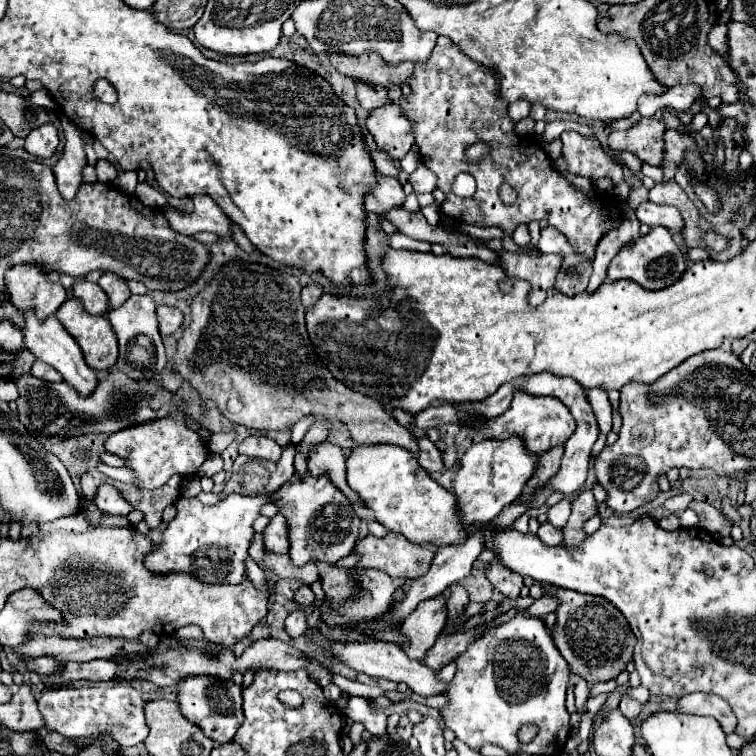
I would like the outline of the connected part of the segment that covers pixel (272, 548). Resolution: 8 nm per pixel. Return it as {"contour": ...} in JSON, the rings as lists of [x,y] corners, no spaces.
{"contour":[[[277,514],[269,520],[267,528],[263,530],[263,544],[267,552],[275,554],[287,554],[289,552],[289,540],[287,540],[287,520]]]}

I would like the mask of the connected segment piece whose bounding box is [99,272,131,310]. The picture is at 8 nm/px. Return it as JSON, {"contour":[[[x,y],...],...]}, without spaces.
{"contour":[[[105,272],[101,278],[99,278],[99,286],[105,290],[105,294],[109,296],[109,304],[111,304],[111,310],[119,308],[129,296],[129,286],[123,278],[115,276],[113,272]]]}

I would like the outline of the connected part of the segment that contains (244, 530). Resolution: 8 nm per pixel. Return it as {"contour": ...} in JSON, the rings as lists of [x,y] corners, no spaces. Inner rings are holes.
{"contour":[[[227,494],[223,500],[219,500],[213,506],[201,506],[201,502],[197,498],[179,498],[175,502],[177,506],[177,516],[169,522],[167,530],[165,530],[165,540],[163,544],[157,544],[155,550],[151,554],[147,554],[145,558],[145,566],[153,572],[173,572],[173,570],[181,570],[181,572],[189,572],[195,578],[207,582],[207,584],[239,584],[245,580],[245,564],[243,560],[247,558],[247,548],[251,544],[253,538],[253,520],[259,516],[259,508],[267,502],[273,502],[273,496],[241,496],[241,494]]]}

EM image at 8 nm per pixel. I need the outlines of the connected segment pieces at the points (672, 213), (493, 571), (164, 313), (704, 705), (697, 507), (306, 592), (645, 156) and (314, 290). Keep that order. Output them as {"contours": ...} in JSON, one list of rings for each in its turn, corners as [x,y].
{"contours":[[[[645,202],[641,204],[637,210],[635,210],[637,218],[641,224],[647,224],[647,226],[667,226],[671,234],[683,234],[683,218],[679,214],[679,210],[675,206],[659,206],[659,204],[653,204],[653,202]]],[[[497,558],[485,568],[485,576],[503,596],[519,598],[519,590],[523,588],[523,576],[507,570],[507,566],[501,564]]],[[[159,306],[157,308],[157,320],[159,320],[159,332],[161,332],[161,336],[169,336],[177,328],[181,328],[181,324],[183,324],[183,312],[179,308]]],[[[703,692],[687,694],[687,696],[683,696],[679,700],[677,712],[699,714],[699,716],[713,716],[721,724],[725,734],[733,734],[735,728],[737,728],[737,720],[735,720],[735,714],[733,714],[731,706],[727,702],[723,702],[715,694],[703,694]]],[[[691,502],[689,504],[691,510],[695,510],[695,514],[699,516],[699,524],[701,528],[705,528],[711,534],[721,534],[721,536],[729,536],[731,532],[731,522],[711,504],[707,502]]],[[[301,586],[297,592],[295,592],[295,602],[301,604],[301,606],[313,606],[317,602],[313,590],[309,586]]],[[[641,118],[639,124],[625,132],[609,134],[609,148],[627,150],[641,158],[641,162],[661,166],[663,162],[663,132],[665,124],[657,118]]],[[[315,284],[305,286],[305,288],[301,290],[301,304],[303,304],[305,308],[311,308],[311,306],[319,300],[319,296],[321,296],[321,288],[319,288],[319,286],[315,286]]]]}

